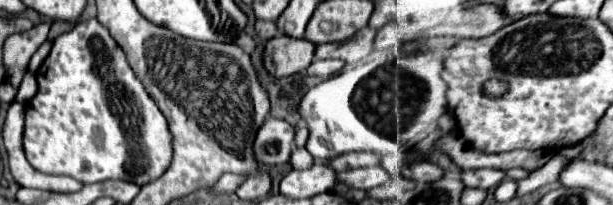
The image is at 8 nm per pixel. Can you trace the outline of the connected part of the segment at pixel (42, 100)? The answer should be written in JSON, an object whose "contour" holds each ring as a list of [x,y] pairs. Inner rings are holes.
{"contour":[[[97,20],[79,22],[71,32],[57,36],[53,41],[49,56],[45,58],[45,62],[37,70],[37,82],[39,82],[39,92],[25,106],[25,136],[23,136],[23,148],[27,152],[27,160],[31,162],[33,168],[47,172],[47,174],[67,174],[83,184],[93,184],[93,182],[103,182],[103,180],[127,180],[127,182],[135,182],[139,186],[155,182],[169,168],[169,164],[171,164],[171,132],[167,128],[167,120],[161,116],[161,110],[149,98],[143,84],[137,80],[137,76],[129,68],[123,50],[115,44],[115,40],[107,32],[107,28],[103,28]]]}

